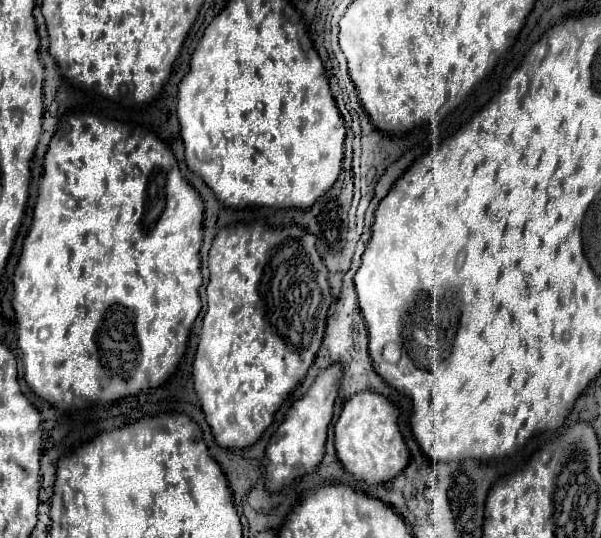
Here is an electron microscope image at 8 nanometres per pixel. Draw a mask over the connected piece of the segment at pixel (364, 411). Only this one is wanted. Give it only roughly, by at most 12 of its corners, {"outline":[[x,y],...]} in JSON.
{"outline":[[373,391],[345,401],[335,449],[381,485],[407,467],[397,407]]}

